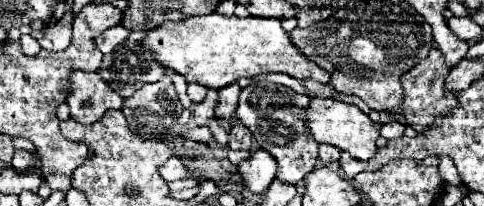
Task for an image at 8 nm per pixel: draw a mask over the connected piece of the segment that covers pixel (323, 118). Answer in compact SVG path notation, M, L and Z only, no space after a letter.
M312 98L310 110L306 112L308 128L316 142L332 144L350 156L358 160L370 160L376 154L376 140L380 138L380 122L372 122L368 114L364 114L358 106L340 102L340 100L324 100L324 98Z

